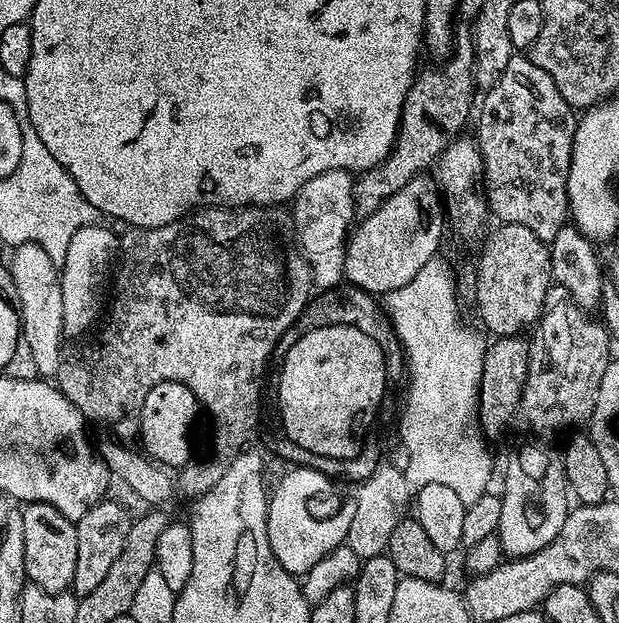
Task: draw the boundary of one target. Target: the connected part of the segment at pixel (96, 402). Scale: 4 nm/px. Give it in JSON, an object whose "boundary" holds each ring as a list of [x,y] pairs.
{"boundary":[[[248,205],[246,207],[204,207],[202,209],[196,209],[191,212],[190,215],[183,216],[182,219],[173,221],[169,225],[161,225],[160,227],[133,227],[127,230],[124,230],[124,235],[121,235],[121,250],[117,255],[117,270],[113,275],[113,291],[115,287],[115,296],[111,299],[111,312],[106,315],[102,320],[101,326],[98,328],[99,336],[96,339],[88,338],[86,341],[71,341],[64,346],[61,357],[57,361],[57,373],[53,377],[54,386],[58,387],[59,392],[67,398],[70,403],[77,405],[77,409],[81,414],[83,414],[84,420],[92,421],[91,419],[96,419],[99,423],[107,423],[107,425],[114,424],[117,417],[124,414],[125,408],[123,408],[123,399],[131,399],[135,395],[135,383],[143,383],[142,385],[150,385],[152,383],[180,383],[185,385],[185,389],[189,389],[195,394],[195,400],[199,402],[200,408],[211,418],[211,444],[207,447],[207,452],[203,456],[196,458],[194,461],[187,464],[186,467],[182,468],[178,472],[179,483],[177,479],[177,487],[180,492],[183,491],[190,497],[198,497],[206,493],[209,489],[213,489],[213,485],[217,485],[217,481],[221,481],[221,477],[225,473],[225,469],[229,469],[229,465],[234,461],[235,458],[239,455],[239,452],[244,450],[248,446],[247,443],[251,439],[251,434],[255,431],[255,426],[259,423],[259,398],[263,395],[263,374],[267,371],[267,362],[270,361],[271,357],[276,354],[276,347],[278,345],[279,338],[282,334],[285,333],[291,325],[297,321],[299,315],[305,309],[308,304],[308,300],[311,299],[313,295],[313,278],[311,276],[311,267],[307,264],[307,260],[297,250],[296,244],[293,242],[293,224],[291,221],[290,214],[282,206],[276,205],[274,207],[257,207],[254,205]]]}

